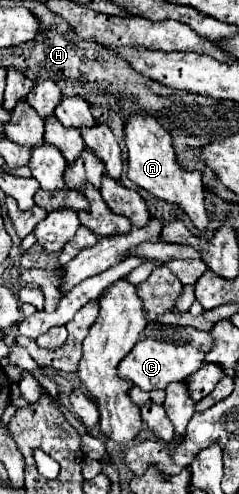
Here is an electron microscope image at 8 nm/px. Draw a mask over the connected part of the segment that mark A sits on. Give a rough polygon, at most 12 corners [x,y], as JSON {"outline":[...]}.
{"outline":[[149,115],[125,123],[127,177],[207,229],[199,171]]}

